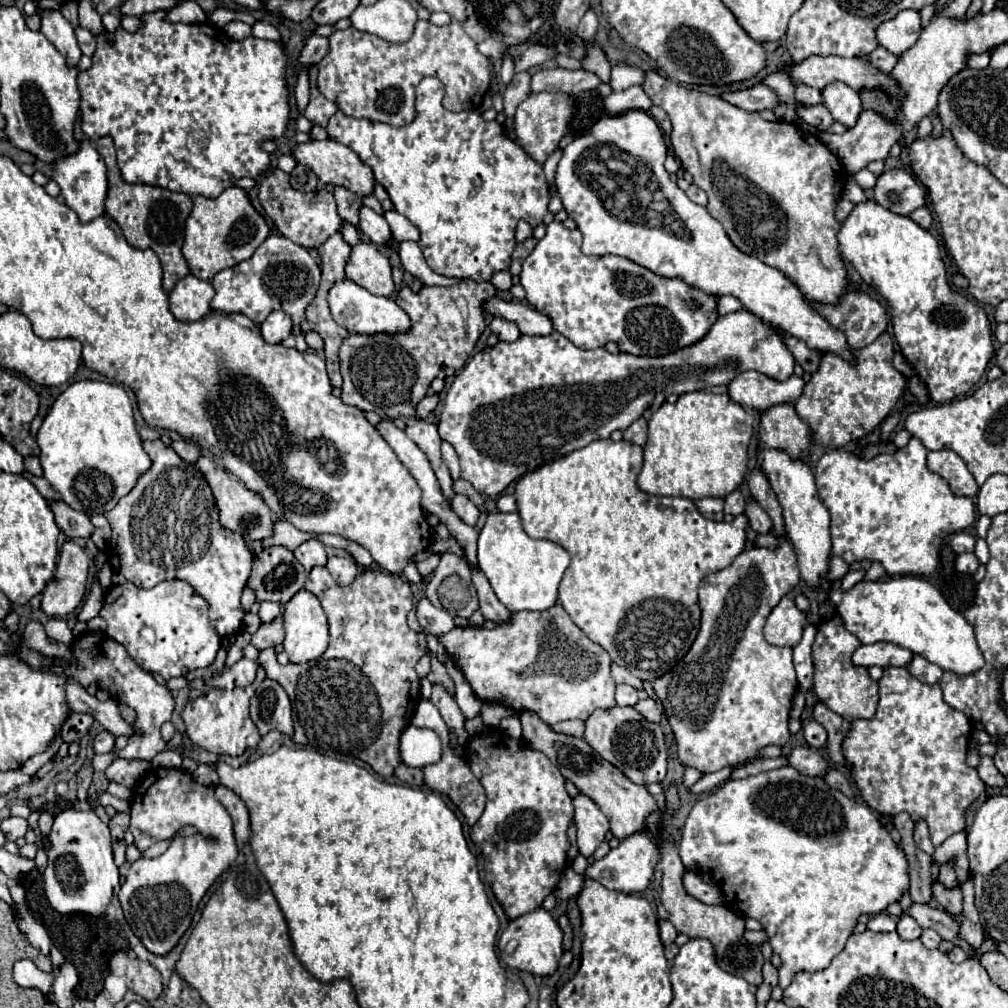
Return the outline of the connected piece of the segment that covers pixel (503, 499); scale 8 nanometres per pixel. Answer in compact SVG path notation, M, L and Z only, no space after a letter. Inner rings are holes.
M504 494L498 498L496 506L500 512L516 512L516 498L512 494Z

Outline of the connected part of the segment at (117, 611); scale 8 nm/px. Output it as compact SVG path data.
M164 580L150 590L136 588L132 582L112 586L104 596L100 616L108 622L106 634L120 642L140 668L158 672L164 680L184 676L196 668L208 668L222 642L208 620L206 600L182 580Z

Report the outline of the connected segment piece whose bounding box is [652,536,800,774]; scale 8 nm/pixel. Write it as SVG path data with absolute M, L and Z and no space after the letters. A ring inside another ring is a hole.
M780 536L780 546L770 550L770 548L750 548L750 550L744 550L742 554L738 554L738 558L724 570L720 572L714 572L714 574L708 574L702 584L700 584L700 608L702 608L702 624L700 624L700 632L698 632L698 638L694 640L690 652L674 666L672 672L664 674L662 678L656 678L654 680L654 692L656 696L660 698L660 702L664 704L664 710L666 710L666 718L674 730L674 736L676 736L676 742L678 742L678 758L684 766L694 766L702 772L716 772L724 766L738 766L738 764L744 764L748 760L754 760L758 756L758 750L762 746L768 746L768 744L778 744L778 746L784 746L790 738L790 732L788 732L788 712L790 712L790 704L792 704L792 696L794 692L798 690L798 680L796 680L796 672L794 672L794 664L792 664L792 648L790 646L784 646L784 648L778 648L778 646L772 646L764 640L762 636L762 626L768 618L768 614L772 612L772 608L782 600L782 596L786 596L796 584L798 584L800 576L798 576L798 566L796 566L796 554L794 554L794 548L792 544L788 542L788 538Z

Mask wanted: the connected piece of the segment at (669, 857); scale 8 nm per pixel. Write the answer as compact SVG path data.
M664 840L660 844L660 862L656 866L654 878L658 880L658 892L656 892L656 908L658 908L658 918L660 920L670 920L674 924L674 928L690 938L706 938L712 942L716 956L718 956L718 964L736 976L742 976L746 982L758 986L762 984L762 964L764 958L760 954L760 950L756 948L756 944L750 944L744 940L744 916L726 908L724 904L718 906L708 906L698 902L696 898L688 896L684 892L682 886L682 876L684 876L684 864L678 856L676 846L672 844L672 840Z

